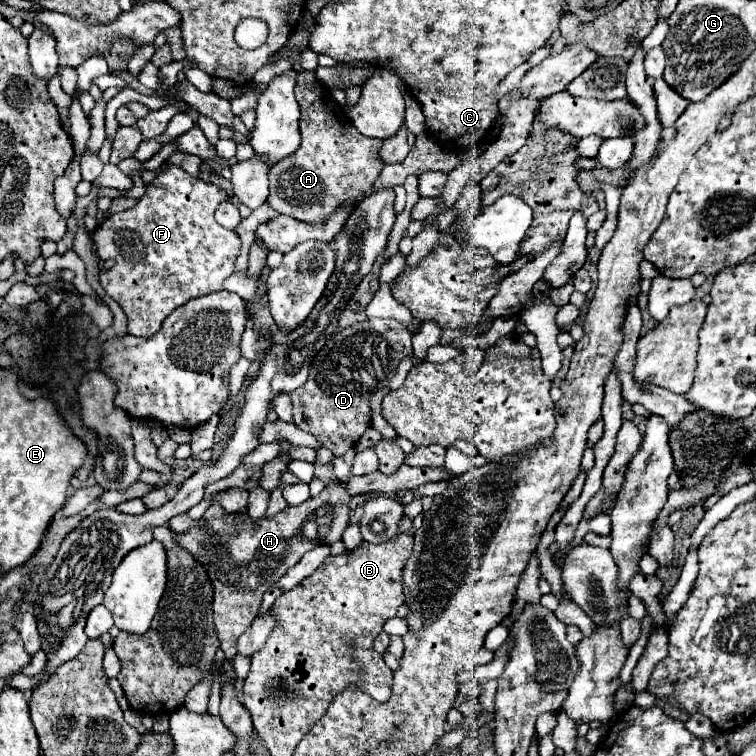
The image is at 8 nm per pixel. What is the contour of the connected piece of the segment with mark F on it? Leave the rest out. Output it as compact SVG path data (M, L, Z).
M162 164L162 168L164 168L164 172L162 172L150 186L146 186L146 194L138 200L138 204L136 204L132 210L124 210L124 212L112 214L112 216L106 218L102 224L98 224L96 230L94 230L96 256L98 256L100 260L112 260L112 262L114 262L112 268L100 272L100 284L102 284L102 288L106 290L106 294L112 296L112 298L122 306L124 314L128 316L128 334L132 334L132 336L152 336L152 334L156 334L156 332L160 330L164 318L166 318L172 310L176 310L178 306L186 304L186 302L192 300L192 298L198 298L198 296L204 296L204 294L222 290L222 284L224 284L224 280L234 272L234 260L236 260L236 256L240 254L240 238L238 238L238 234L232 232L232 230L222 228L222 226L214 220L214 210L216 210L216 206L218 206L220 202L224 202L226 198L230 198L230 196L228 196L224 190L220 190L218 186L212 186L212 184L206 184L206 182L202 182L202 180L192 178L190 174L186 174L186 172L184 172L182 168L178 168L178 166L166 168L166 164Z

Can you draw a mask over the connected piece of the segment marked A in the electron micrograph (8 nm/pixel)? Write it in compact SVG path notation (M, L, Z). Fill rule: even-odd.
M300 72L294 90L302 112L302 144L296 154L270 170L268 204L280 214L316 224L328 220L328 216L346 200L358 198L372 188L374 180L384 168L384 162L378 154L382 140L360 134L344 114L342 106L334 102L330 90L316 80L314 72Z

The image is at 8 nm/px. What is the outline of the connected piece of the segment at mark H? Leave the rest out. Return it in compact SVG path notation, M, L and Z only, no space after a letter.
M332 482L318 498L310 498L300 506L286 506L276 516L260 518L256 524L248 514L236 516L236 532L230 530L228 514L222 514L218 518L202 518L202 526L174 536L180 548L200 560L214 586L214 626L226 660L232 662L238 654L236 640L256 618L264 592L308 550L342 540L342 534L350 524L348 504L350 496L346 486Z

